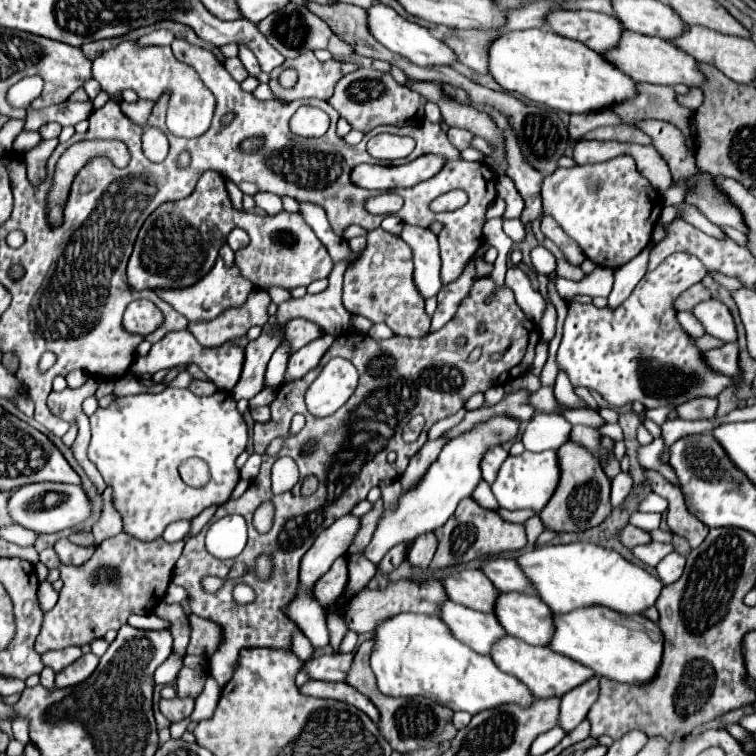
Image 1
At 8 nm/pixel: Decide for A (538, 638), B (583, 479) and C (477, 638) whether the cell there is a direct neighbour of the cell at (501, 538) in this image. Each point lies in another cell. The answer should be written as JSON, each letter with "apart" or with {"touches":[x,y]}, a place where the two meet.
{"A":"apart","B":"apart","C":"apart"}

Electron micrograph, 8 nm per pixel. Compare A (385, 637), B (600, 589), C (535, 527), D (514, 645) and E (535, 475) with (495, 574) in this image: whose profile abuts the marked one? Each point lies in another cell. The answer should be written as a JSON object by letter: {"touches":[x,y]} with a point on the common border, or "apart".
{"A":"apart","B":{"touches":[523,574]},"C":"apart","D":"apart","E":"apart"}

